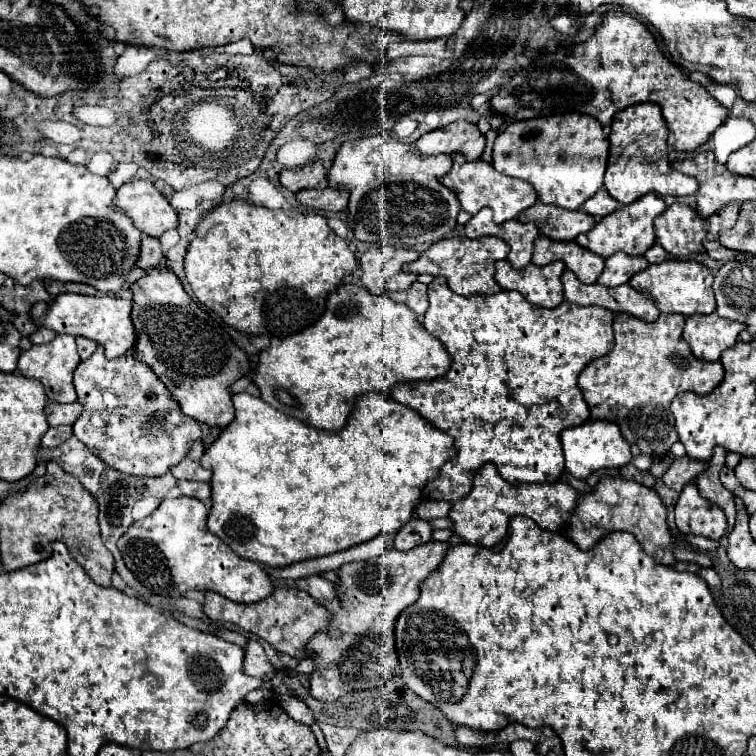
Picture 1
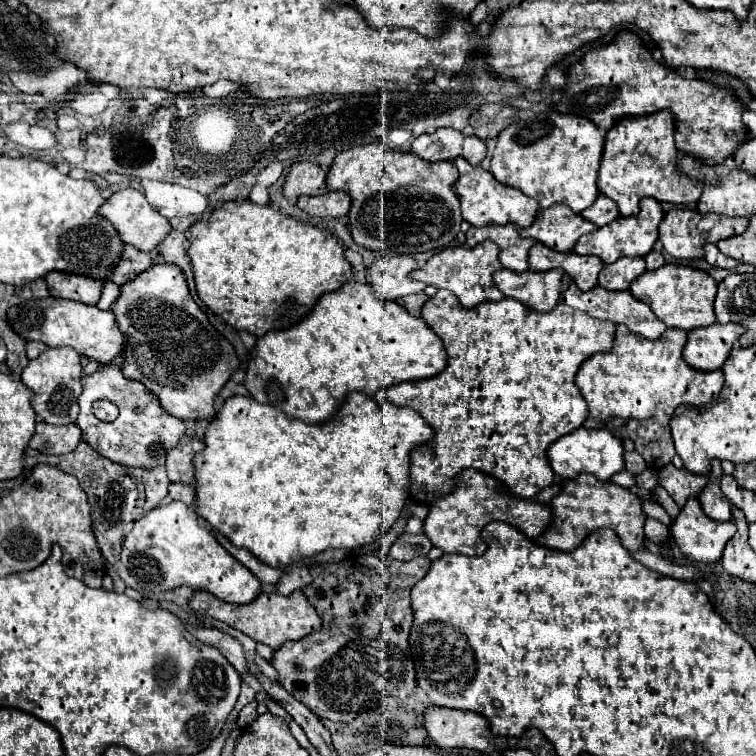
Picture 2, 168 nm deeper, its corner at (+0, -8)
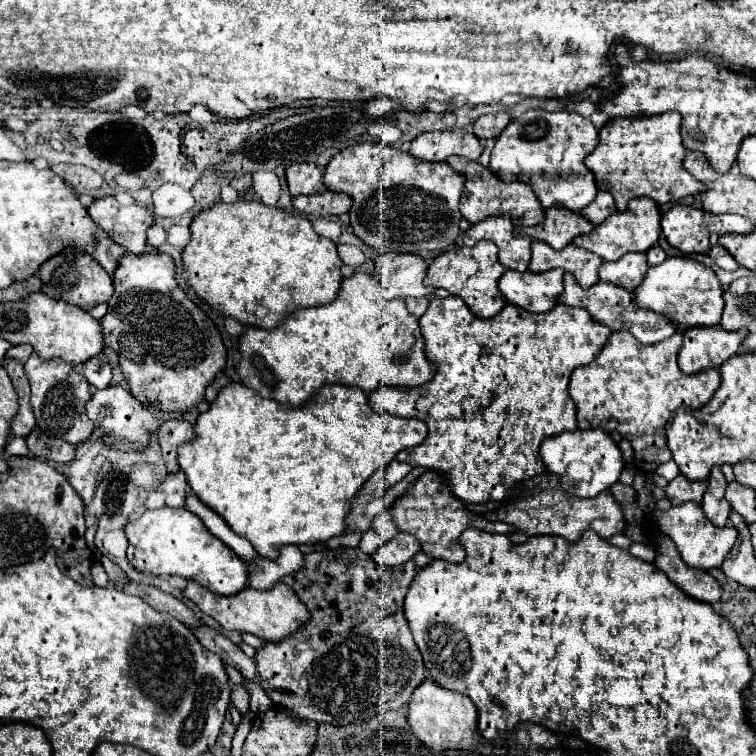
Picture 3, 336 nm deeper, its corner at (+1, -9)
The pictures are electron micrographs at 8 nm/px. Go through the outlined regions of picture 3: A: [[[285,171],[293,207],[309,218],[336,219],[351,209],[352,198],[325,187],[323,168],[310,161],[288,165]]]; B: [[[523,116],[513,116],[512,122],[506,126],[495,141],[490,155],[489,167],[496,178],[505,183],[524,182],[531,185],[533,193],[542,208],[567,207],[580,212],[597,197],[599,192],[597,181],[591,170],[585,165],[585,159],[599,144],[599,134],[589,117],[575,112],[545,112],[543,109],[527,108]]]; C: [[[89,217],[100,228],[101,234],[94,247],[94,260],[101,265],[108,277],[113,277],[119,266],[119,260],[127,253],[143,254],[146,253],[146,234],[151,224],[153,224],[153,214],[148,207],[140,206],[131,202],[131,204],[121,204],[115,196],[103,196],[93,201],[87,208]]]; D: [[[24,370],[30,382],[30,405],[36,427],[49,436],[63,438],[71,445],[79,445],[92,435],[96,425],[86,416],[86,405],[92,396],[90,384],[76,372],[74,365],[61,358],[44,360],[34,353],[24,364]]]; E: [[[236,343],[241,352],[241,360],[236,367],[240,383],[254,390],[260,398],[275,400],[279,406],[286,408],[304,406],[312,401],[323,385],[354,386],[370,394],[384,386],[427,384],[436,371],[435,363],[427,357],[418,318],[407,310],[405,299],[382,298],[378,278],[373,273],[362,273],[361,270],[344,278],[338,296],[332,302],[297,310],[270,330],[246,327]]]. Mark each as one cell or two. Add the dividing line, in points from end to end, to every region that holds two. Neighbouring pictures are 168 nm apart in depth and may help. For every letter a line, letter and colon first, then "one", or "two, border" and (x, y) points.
A: two, border (327, 190), (310, 195), (299, 194), (293, 197)
B: one
C: two, border (102, 235), (110, 237), (128, 252)
D: one
E: one

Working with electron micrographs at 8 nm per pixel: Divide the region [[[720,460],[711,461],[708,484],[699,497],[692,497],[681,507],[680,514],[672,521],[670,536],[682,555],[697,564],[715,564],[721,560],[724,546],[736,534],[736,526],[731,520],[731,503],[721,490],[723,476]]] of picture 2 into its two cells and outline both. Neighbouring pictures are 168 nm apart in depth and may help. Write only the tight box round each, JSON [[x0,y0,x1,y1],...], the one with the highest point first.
[[697,460,731,521],[670,497,736,564]]

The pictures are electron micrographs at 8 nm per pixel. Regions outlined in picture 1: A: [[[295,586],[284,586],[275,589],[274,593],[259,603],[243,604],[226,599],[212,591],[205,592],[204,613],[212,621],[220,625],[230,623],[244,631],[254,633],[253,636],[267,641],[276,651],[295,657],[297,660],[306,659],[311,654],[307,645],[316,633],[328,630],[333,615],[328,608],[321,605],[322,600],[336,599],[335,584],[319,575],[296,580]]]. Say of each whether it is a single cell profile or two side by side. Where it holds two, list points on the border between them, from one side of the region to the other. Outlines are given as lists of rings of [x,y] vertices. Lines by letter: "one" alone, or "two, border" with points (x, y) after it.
A: two, border (294, 586), (305, 590), (320, 602)

